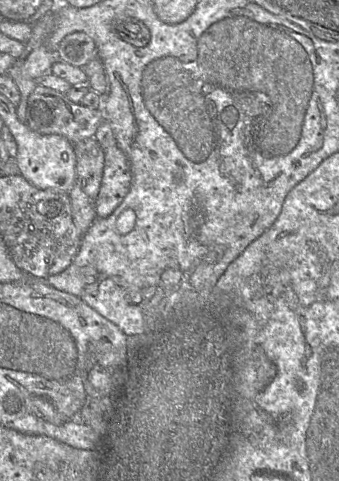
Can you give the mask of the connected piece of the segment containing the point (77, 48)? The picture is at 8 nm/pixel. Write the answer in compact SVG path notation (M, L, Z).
M73 32L66 35L57 50L58 61L83 68L96 56L96 44L84 32Z

